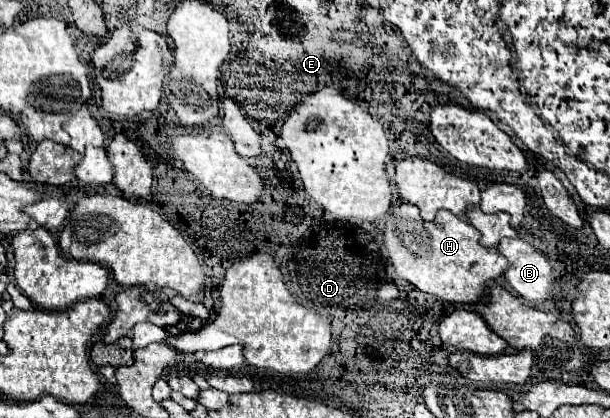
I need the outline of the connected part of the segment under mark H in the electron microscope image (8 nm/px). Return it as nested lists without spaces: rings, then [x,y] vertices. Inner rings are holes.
[[[401,203],[391,211],[383,227],[383,245],[401,279],[441,301],[479,301],[487,285],[501,277],[501,271],[507,267],[505,259],[501,259],[495,249],[479,245],[479,231],[467,221],[449,211],[439,211],[433,221],[423,221],[419,209],[411,203]]]

